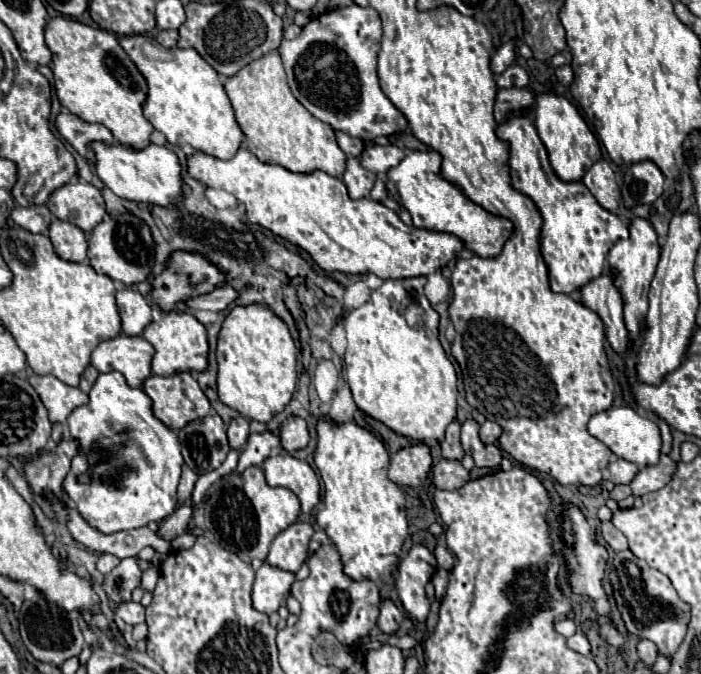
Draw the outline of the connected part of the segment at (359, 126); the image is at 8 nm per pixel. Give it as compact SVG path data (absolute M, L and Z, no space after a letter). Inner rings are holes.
M353 3L351 7L333 9L311 19L303 27L299 37L295 37L293 41L283 39L279 47L279 55L287 73L287 83L291 93L313 117L331 125L335 131L349 133L351 137L359 137L363 141L373 141L379 135L389 137L407 131L407 119L379 87L379 79L377 79L379 45L381 45L379 13L373 7L361 7Z

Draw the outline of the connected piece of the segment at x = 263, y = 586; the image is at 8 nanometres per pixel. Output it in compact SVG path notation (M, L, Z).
M265 563L255 575L253 607L265 615L275 613L281 605L285 605L285 601L291 593L293 581L295 581L293 573Z

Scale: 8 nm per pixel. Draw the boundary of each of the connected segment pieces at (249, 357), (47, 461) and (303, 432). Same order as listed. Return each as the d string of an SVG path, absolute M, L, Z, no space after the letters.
M261 305L235 307L219 333L217 391L221 403L237 409L249 421L267 423L291 401L297 383L297 347L287 325Z
M62 439L53 453L43 453L37 459L25 463L25 479L29 481L33 493L43 497L61 497L63 479L77 449L77 441Z
M293 417L291 421L287 421L285 425L281 425L279 429L281 433L281 445L287 451L297 451L297 449L305 449L309 443L309 431L307 431L307 423L301 417Z

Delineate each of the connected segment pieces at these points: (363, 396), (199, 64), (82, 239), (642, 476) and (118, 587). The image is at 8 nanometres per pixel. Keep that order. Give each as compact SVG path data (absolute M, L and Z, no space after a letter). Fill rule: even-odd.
M411 277L411 279L385 279L383 285L373 291L371 299L359 309L351 311L345 319L347 331L347 351L345 351L345 381L353 393L357 407L393 429L397 435L415 439L419 445L437 447L445 437L445 429L457 417L457 375L453 363L447 359L439 339L437 325L439 315L427 301L423 293L423 285L427 277ZM417 305L421 307L421 323L419 327L411 327L405 319L405 311Z
M143 35L121 37L119 43L137 69L143 73L149 85L149 95L143 107L147 121L165 135L171 145L191 145L217 159L231 159L239 147L243 147L245 135L235 121L235 111L223 89L219 75L207 65L195 49L175 49L173 61L153 61L143 55L141 45L147 39Z
M55 219L49 227L49 239L61 259L75 263L83 263L87 259L87 237L73 223Z
M667 455L661 457L661 461L657 465L643 467L635 475L635 479L629 483L629 487L633 491L633 497L641 497L645 493L659 491L661 487L665 487L671 481L673 473L675 473L675 463Z
M135 557L121 559L121 563L109 575L105 575L103 581L105 599L111 599L113 605L119 605L121 601L129 601L131 591L139 585L139 581L141 581L141 569Z

